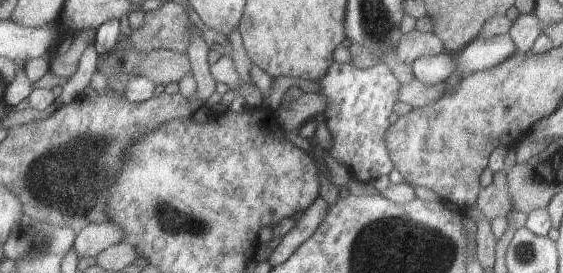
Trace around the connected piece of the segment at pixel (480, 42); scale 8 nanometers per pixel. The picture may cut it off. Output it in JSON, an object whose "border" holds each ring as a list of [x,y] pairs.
{"border":[[[509,33],[492,38],[476,37],[456,53],[456,66],[460,72],[482,72],[502,64],[518,52]]]}

